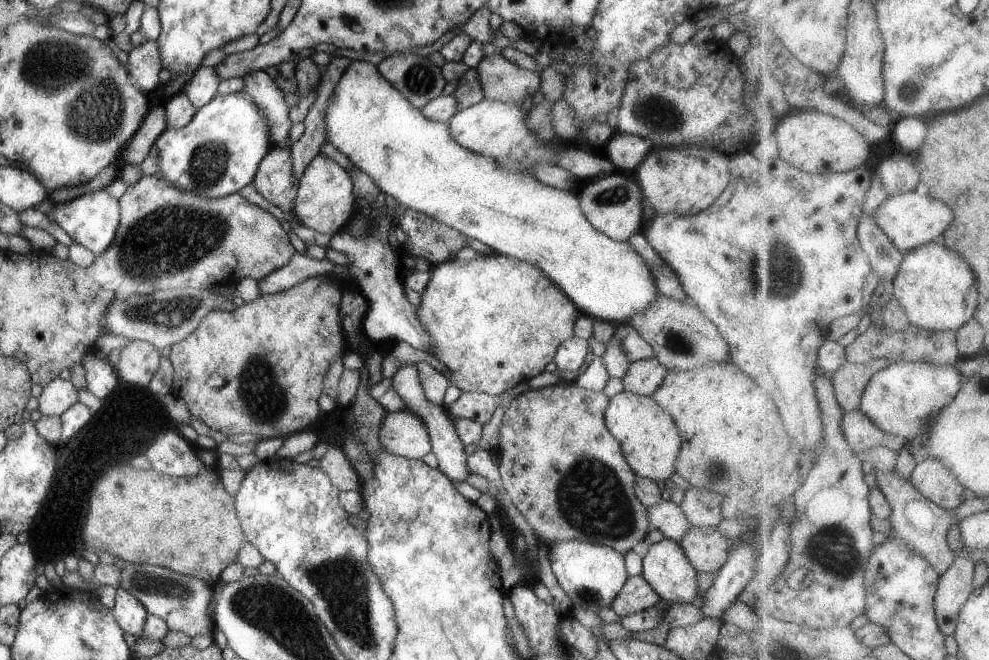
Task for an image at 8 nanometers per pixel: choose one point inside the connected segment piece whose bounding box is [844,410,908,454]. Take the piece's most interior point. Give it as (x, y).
(863, 434)

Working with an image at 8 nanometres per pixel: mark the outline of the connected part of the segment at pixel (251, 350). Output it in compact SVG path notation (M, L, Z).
M312 276L276 295L260 295L232 312L206 314L196 330L172 346L172 394L184 400L191 416L224 435L252 434L267 440L303 432L320 418L318 399L334 356L348 350L340 320L342 280Z

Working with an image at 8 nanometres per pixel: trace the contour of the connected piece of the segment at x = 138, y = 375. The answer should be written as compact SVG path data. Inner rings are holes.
M131 341L120 349L120 357L114 366L116 376L126 384L149 387L156 370L160 368L161 352L152 344Z

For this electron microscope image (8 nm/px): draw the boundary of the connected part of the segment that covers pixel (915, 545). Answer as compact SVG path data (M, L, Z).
M879 472L878 486L892 504L894 514L890 518L893 525L893 535L904 540L912 550L926 556L926 560L943 575L956 563L957 556L948 544L948 532L954 525L961 525L961 519L954 511L944 509L942 506L924 496L912 479L906 480L900 472Z

